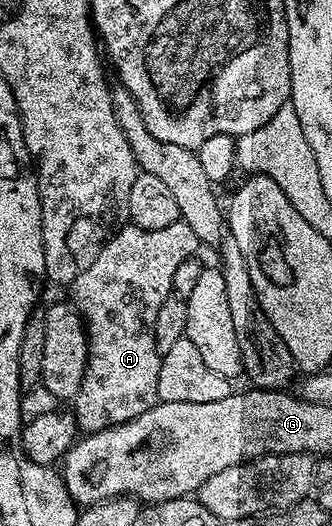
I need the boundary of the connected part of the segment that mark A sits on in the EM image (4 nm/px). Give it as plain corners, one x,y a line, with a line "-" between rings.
182,221
165,225
165,229
126,226
108,238
107,244
97,253
93,265
78,275
69,288
70,302
82,315
83,325
87,328
87,368
81,389
77,389
73,400
75,425
83,433
104,431
125,421
133,421
133,417
141,417
145,409
159,402
157,373
161,373
161,356
153,333
157,309
161,309
168,295
172,294
174,287
171,286
175,283
179,266
201,247
197,233
193,233
193,229
189,229
189,225

